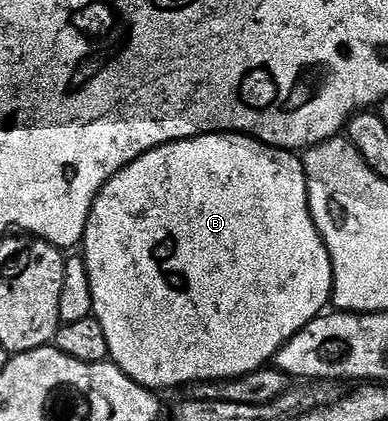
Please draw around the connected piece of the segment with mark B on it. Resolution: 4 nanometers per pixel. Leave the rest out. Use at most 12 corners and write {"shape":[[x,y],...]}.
{"shape":[[168,142],[82,243],[109,359],[157,392],[329,309],[291,150]]}

